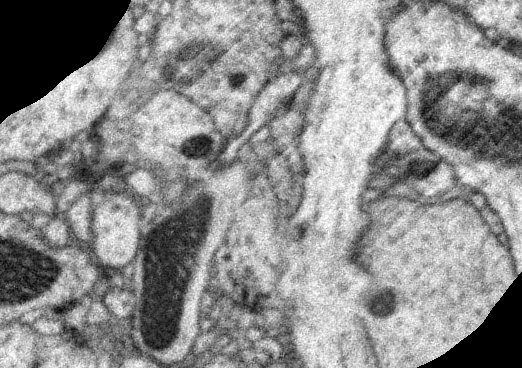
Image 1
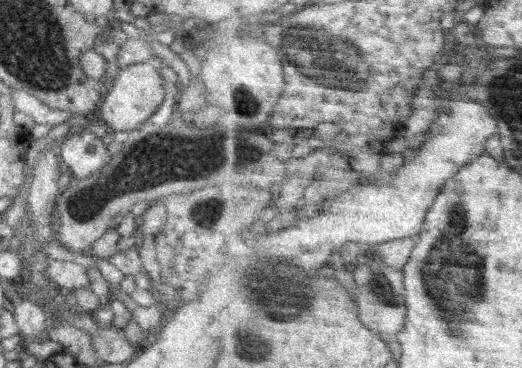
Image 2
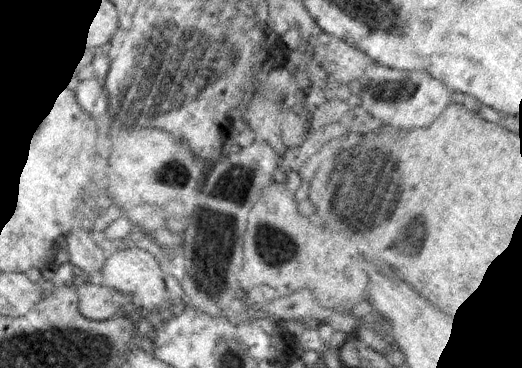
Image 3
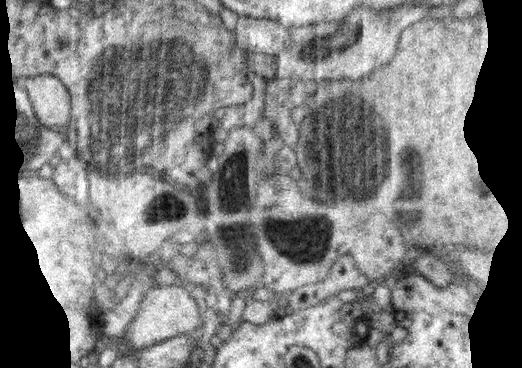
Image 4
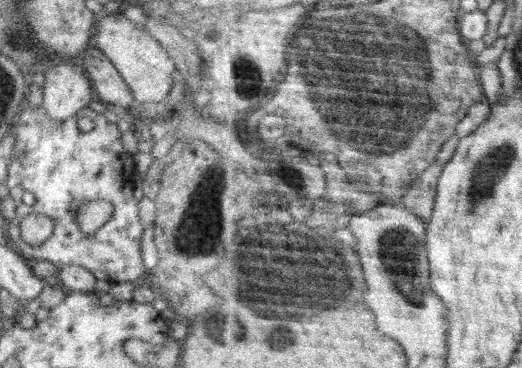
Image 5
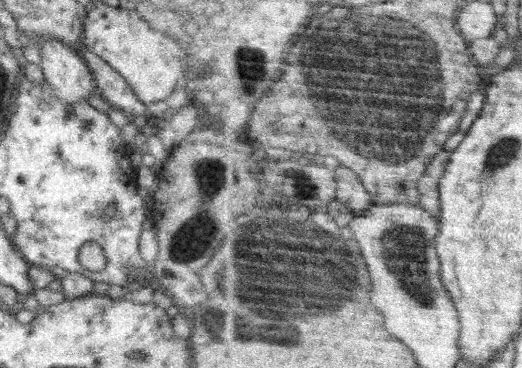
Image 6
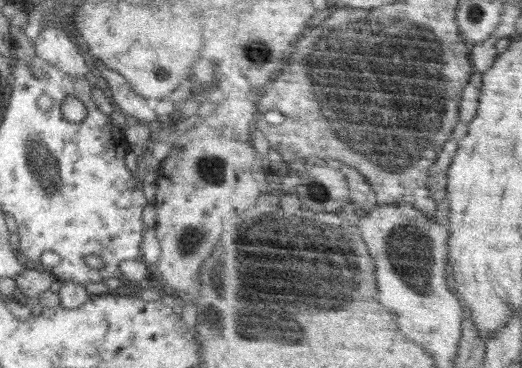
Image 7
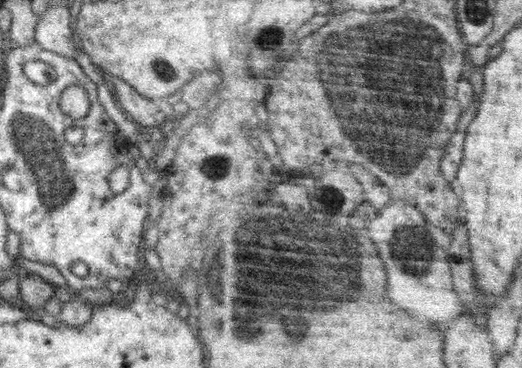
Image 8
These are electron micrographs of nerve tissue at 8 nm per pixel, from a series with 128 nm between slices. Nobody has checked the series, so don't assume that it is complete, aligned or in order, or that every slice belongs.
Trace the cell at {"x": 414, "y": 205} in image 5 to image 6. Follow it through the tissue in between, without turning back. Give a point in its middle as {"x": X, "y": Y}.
{"x": 430, "y": 191}

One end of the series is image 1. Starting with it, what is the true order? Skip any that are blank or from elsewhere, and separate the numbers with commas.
1, 2, 3, 4, 5, 6, 7, 8

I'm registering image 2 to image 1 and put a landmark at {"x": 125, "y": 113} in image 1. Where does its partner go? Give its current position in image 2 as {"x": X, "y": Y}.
{"x": 227, "y": 35}

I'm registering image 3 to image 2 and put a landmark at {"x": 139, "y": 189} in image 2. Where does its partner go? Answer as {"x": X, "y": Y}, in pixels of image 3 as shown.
{"x": 230, "y": 302}

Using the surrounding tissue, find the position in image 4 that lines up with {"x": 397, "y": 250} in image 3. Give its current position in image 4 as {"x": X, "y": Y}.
{"x": 408, "y": 197}

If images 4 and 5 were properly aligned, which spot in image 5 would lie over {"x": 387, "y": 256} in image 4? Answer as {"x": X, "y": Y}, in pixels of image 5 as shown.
{"x": 179, "y": 304}

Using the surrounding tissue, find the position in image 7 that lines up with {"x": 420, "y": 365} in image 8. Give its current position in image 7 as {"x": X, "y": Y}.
{"x": 419, "y": 367}

